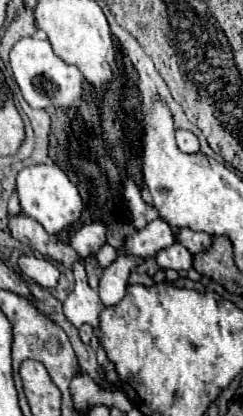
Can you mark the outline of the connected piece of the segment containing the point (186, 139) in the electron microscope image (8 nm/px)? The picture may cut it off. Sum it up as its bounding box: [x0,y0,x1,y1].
[180,129,200,153]

